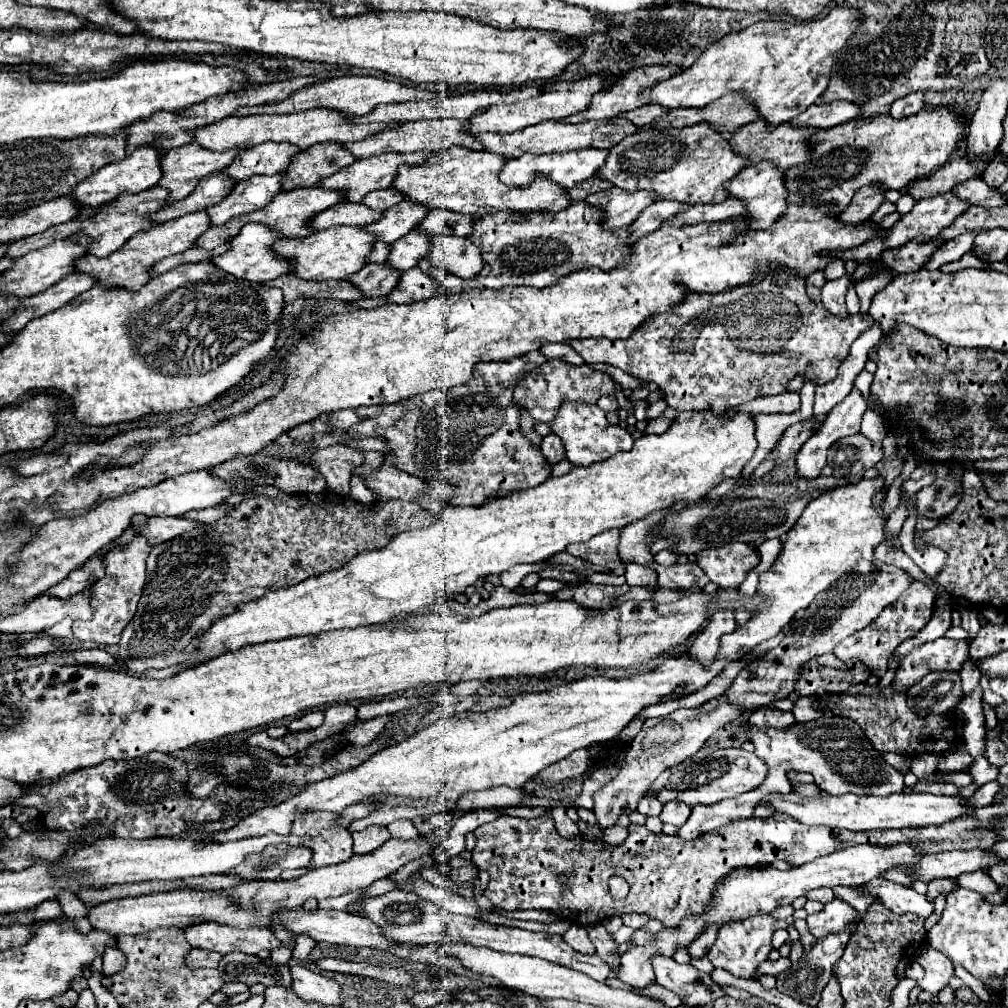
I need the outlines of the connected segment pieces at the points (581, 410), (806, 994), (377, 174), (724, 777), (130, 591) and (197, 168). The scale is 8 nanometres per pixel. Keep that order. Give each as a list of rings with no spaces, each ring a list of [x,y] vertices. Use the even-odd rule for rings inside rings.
[[[565,402],[561,406],[553,428],[551,428],[565,444],[567,450],[567,460],[571,460],[575,466],[589,466],[593,462],[601,462],[619,450],[631,450],[633,438],[631,432],[619,424],[609,424],[603,410],[599,410],[595,404],[593,406],[581,406],[581,404],[571,404]]]
[[[847,932],[827,934],[827,936],[819,938],[811,952],[805,952],[799,962],[793,962],[785,972],[781,972],[781,974],[777,976],[777,990],[781,990],[783,994],[787,994],[787,996],[791,996],[791,998],[795,998],[795,1000],[801,1000],[803,1004],[817,1006],[825,984],[831,980],[833,964],[841,958],[841,954],[843,954],[843,950],[845,950],[845,946],[847,946],[847,940],[849,940],[849,934],[847,934]]]
[[[385,152],[385,154],[377,154],[377,156],[371,156],[367,160],[357,160],[353,162],[351,166],[345,166],[343,170],[339,170],[337,174],[329,176],[325,182],[319,182],[319,184],[325,184],[329,188],[343,188],[343,190],[349,190],[349,202],[361,202],[363,196],[371,190],[377,190],[377,188],[389,188],[393,184],[393,180],[397,178],[397,170],[399,166],[407,164],[407,166],[423,166],[433,154],[397,154],[397,152]]]
[[[705,746],[685,762],[673,768],[673,774],[667,782],[667,786],[659,792],[659,800],[665,804],[669,800],[679,800],[689,806],[695,804],[715,804],[725,798],[735,798],[743,792],[755,790],[765,782],[769,774],[769,766],[761,762],[753,752],[747,752],[743,748],[719,748],[711,750]]]
[[[145,536],[133,538],[129,544],[125,546],[117,546],[113,548],[105,560],[103,560],[103,568],[105,568],[105,576],[99,578],[97,582],[93,582],[93,586],[87,590],[89,592],[89,604],[93,610],[93,620],[75,620],[73,622],[73,634],[75,638],[83,640],[83,642],[95,642],[99,646],[109,646],[109,644],[117,644],[121,638],[123,628],[129,624],[129,620],[133,618],[133,614],[137,612],[137,602],[143,594],[143,586],[145,586],[145,560],[151,554],[153,546],[145,540]]]
[[[185,144],[179,148],[173,148],[167,152],[163,166],[163,178],[159,186],[165,186],[169,190],[169,202],[183,200],[189,196],[195,186],[209,176],[215,170],[227,168],[233,158],[243,152],[245,148],[235,146],[227,150],[209,150],[199,144]]]

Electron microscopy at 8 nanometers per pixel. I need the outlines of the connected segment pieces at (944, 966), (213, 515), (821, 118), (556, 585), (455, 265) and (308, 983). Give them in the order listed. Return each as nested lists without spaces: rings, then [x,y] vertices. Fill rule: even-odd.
[[[929,946],[919,952],[917,962],[925,968],[925,976],[919,980],[919,988],[925,992],[931,992],[935,996],[955,976],[953,964],[943,954],[937,954],[937,950],[933,950]]]
[[[221,505],[215,508],[207,508],[203,510],[192,510],[181,516],[180,518],[187,518],[190,520],[197,520],[201,523],[212,524],[219,520],[220,518],[226,516],[231,510],[232,506]]]
[[[843,100],[841,102],[831,102],[831,104],[817,102],[789,122],[793,126],[829,128],[829,126],[835,126],[835,124],[841,124],[841,122],[849,122],[849,120],[857,118],[861,112],[863,112],[863,106],[859,106],[855,102],[843,102]]]
[[[540,579],[540,581],[535,586],[538,592],[543,593],[553,593],[562,588],[569,588],[569,587],[570,586],[568,583],[563,583],[561,581],[553,579]]]
[[[433,236],[431,244],[433,248],[429,252],[429,260],[433,262],[433,266],[445,272],[453,272],[463,280],[473,280],[481,272],[481,250],[469,238]]]
[[[289,966],[289,972],[293,976],[293,990],[297,992],[297,988],[301,988],[305,1000],[309,1002],[327,1002],[327,1004],[341,1004],[341,988],[339,984],[335,984],[333,980],[301,966],[301,970],[297,970],[299,966]],[[297,972],[301,976],[301,980],[297,978]]]

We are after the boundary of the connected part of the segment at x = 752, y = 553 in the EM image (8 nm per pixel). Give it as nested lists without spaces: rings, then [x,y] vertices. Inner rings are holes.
[[[731,542],[721,548],[701,550],[695,556],[699,568],[719,588],[739,588],[749,570],[753,570],[761,560],[757,548],[743,542]]]

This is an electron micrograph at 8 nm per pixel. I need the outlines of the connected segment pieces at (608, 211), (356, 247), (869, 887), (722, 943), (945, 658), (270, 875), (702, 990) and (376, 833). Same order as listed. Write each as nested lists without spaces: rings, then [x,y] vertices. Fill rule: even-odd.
[[[613,186],[609,190],[589,194],[585,200],[593,202],[593,206],[601,206],[601,210],[605,210],[605,226],[609,226],[609,230],[615,230],[635,222],[647,206],[657,202],[657,198],[659,196],[653,190],[629,192]]]
[[[331,226],[307,238],[281,238],[273,250],[289,258],[293,262],[291,272],[305,280],[341,280],[359,272],[369,262],[375,242],[377,236],[363,226]]]
[[[875,878],[867,884],[863,884],[859,890],[861,890],[861,894],[869,894],[869,896],[877,898],[879,904],[883,904],[885,908],[889,908],[895,914],[911,912],[921,918],[927,918],[933,912],[933,904],[927,902],[925,896],[917,894],[909,886],[901,886],[897,882],[885,880],[885,878]]]
[[[757,914],[757,918],[723,924],[715,944],[707,952],[707,958],[711,960],[711,964],[715,968],[723,968],[739,978],[753,978],[757,972],[757,966],[767,960],[767,956],[773,948],[771,946],[773,932],[779,928],[787,928],[787,926],[789,926],[787,920],[775,920],[771,914]]]
[[[937,638],[915,648],[905,656],[892,681],[896,691],[907,692],[931,670],[959,670],[969,658],[969,644],[965,640]]]
[[[267,846],[261,854],[247,858],[233,874],[247,880],[277,880],[287,868],[307,868],[311,862],[309,848],[287,848],[287,846]],[[255,870],[255,874],[249,874]]]
[[[661,954],[651,956],[651,964],[659,984],[675,992],[687,1006],[703,1006],[725,996],[725,990],[717,986],[709,974],[699,972],[691,964],[677,964],[673,958]]]
[[[367,826],[361,832],[353,832],[353,842],[355,842],[353,850],[355,854],[369,854],[379,846],[383,846],[389,838],[391,834],[387,832],[385,826]]]

